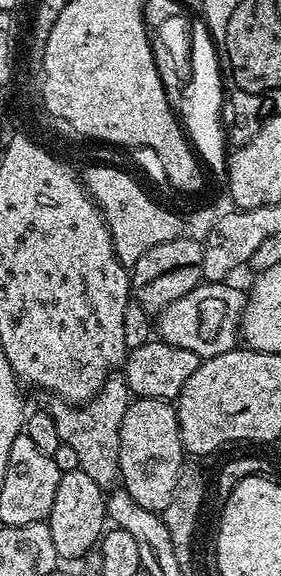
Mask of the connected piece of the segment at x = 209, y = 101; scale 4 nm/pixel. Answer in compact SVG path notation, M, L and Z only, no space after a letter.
M200 17L193 18L189 22L190 59L194 62L194 75L196 83L192 83L190 99L184 103L184 115L186 119L181 123L183 132L191 144L198 159L205 165L205 168L218 175L225 174L228 160L228 148L226 149L226 135L224 133L224 104L225 89L222 86L222 70L215 51L214 40L205 20Z

